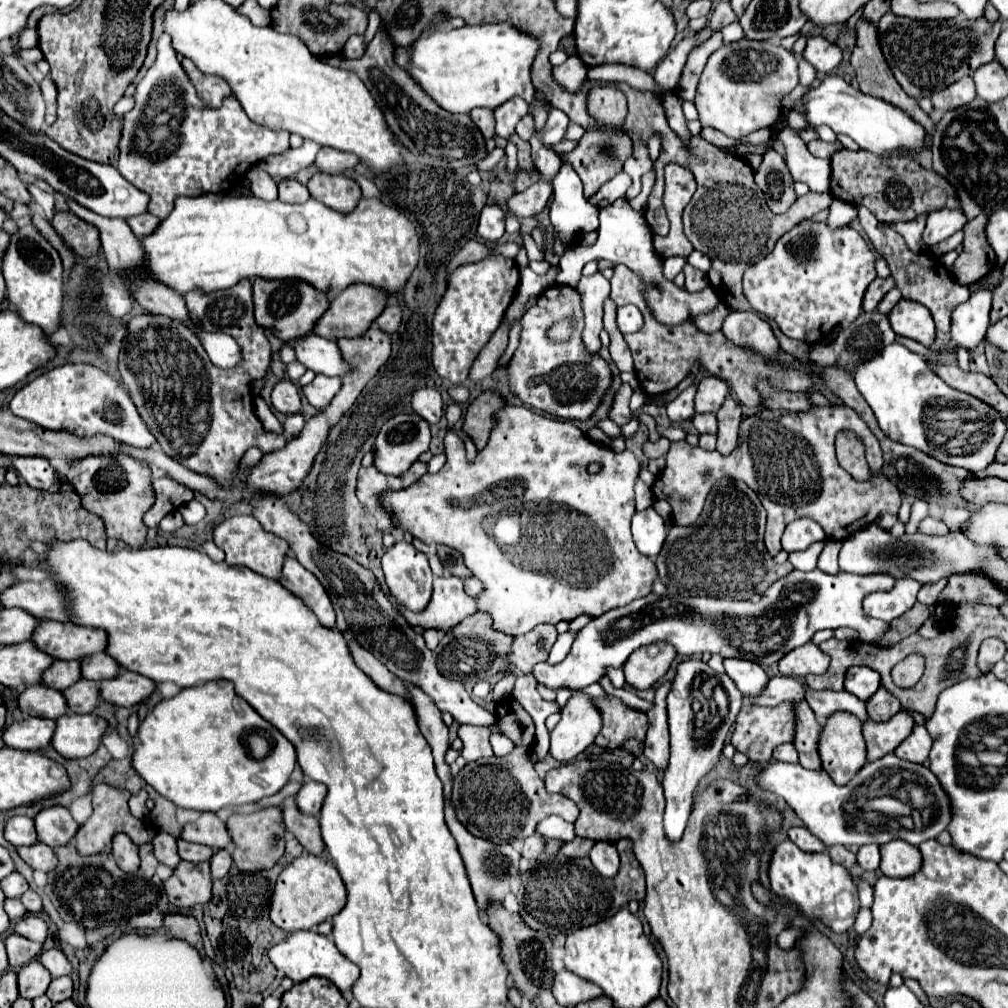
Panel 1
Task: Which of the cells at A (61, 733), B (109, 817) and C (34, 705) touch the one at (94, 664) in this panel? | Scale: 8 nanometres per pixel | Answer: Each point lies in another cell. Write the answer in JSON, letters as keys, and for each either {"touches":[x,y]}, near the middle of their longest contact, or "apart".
{"A":"apart","B":"apart","C":"apart"}

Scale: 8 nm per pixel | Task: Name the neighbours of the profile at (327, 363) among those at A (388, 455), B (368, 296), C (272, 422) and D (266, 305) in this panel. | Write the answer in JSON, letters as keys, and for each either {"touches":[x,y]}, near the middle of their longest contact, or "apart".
{"A":"apart","B":{"touches":[323,337]},"C":"apart","D":{"touches":[303,336]}}

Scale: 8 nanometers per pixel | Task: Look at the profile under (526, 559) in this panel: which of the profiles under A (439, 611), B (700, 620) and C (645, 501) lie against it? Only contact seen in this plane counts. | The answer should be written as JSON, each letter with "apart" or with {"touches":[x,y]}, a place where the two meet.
{"A":{"touches":[477,602]},"B":{"touches":[623,605]},"C":{"touches":[634,494]}}

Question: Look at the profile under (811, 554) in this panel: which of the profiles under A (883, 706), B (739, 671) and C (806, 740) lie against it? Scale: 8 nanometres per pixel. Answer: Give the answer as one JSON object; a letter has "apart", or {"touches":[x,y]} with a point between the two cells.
{"A":"apart","B":"apart","C":"apart"}

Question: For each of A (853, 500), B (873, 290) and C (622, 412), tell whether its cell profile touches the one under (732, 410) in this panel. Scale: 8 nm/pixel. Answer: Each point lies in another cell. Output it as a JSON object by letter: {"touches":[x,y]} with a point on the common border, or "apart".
{"A":{"touches":[736,443]},"B":"apart","C":"apart"}

